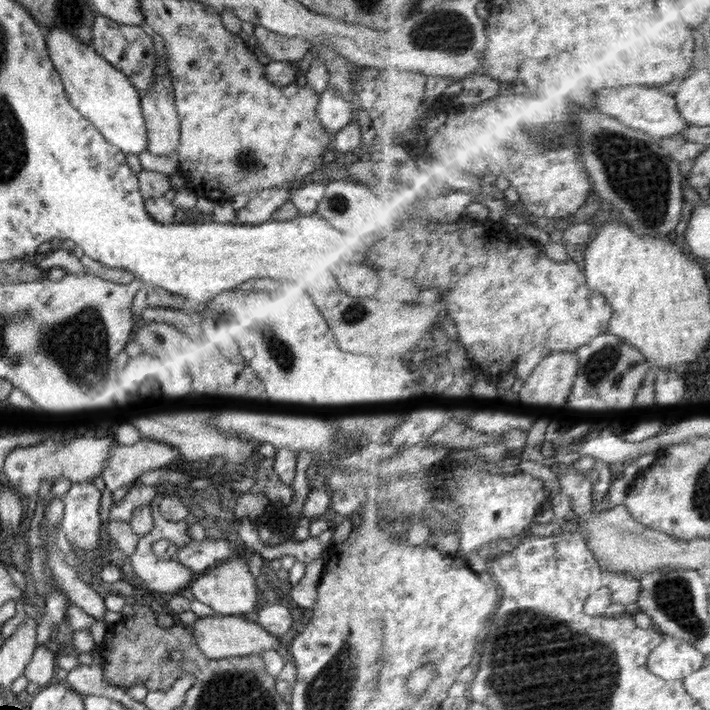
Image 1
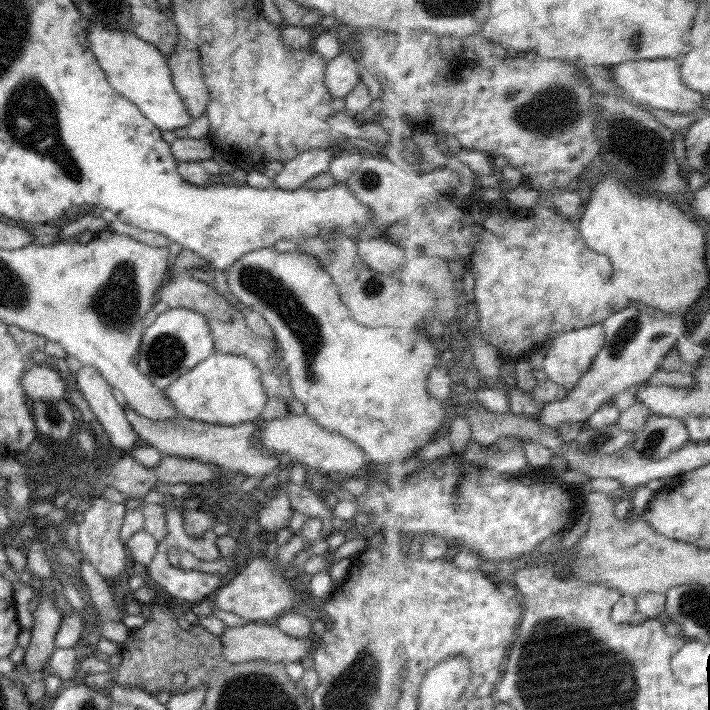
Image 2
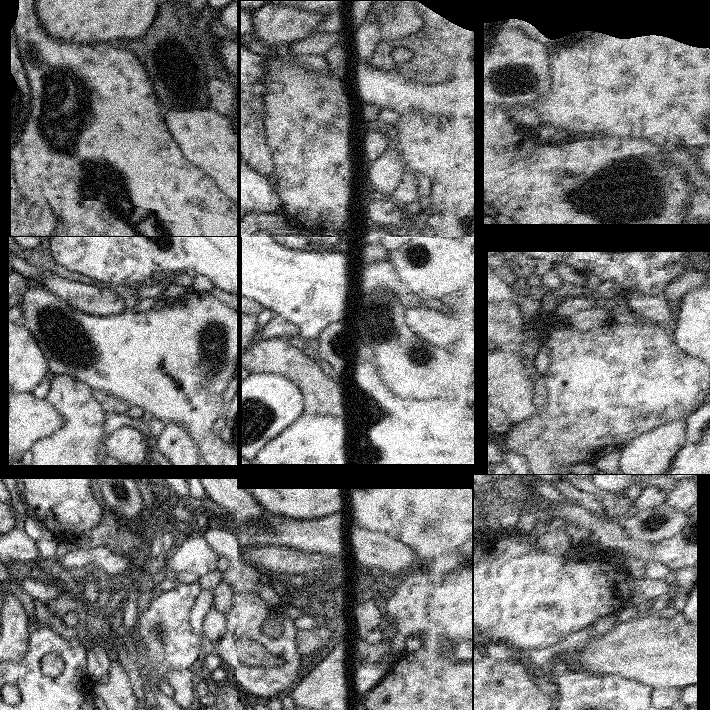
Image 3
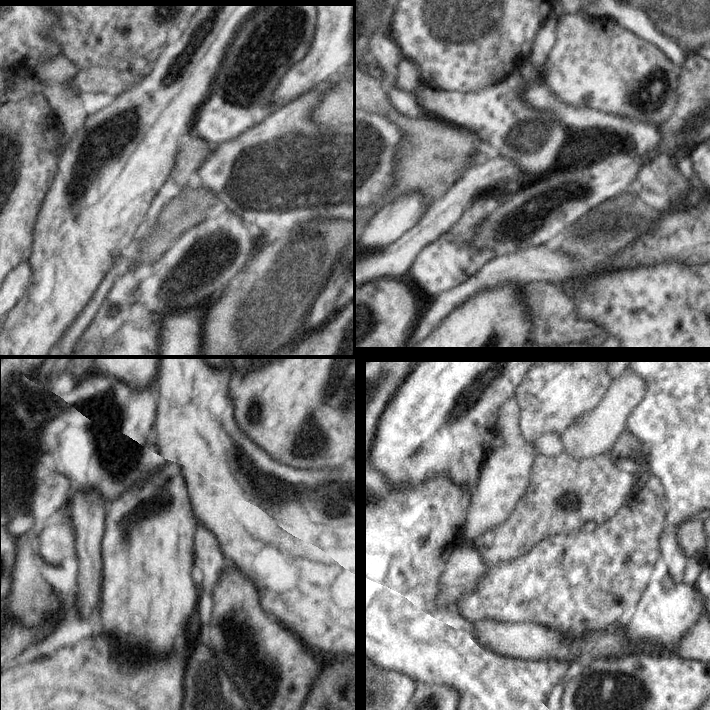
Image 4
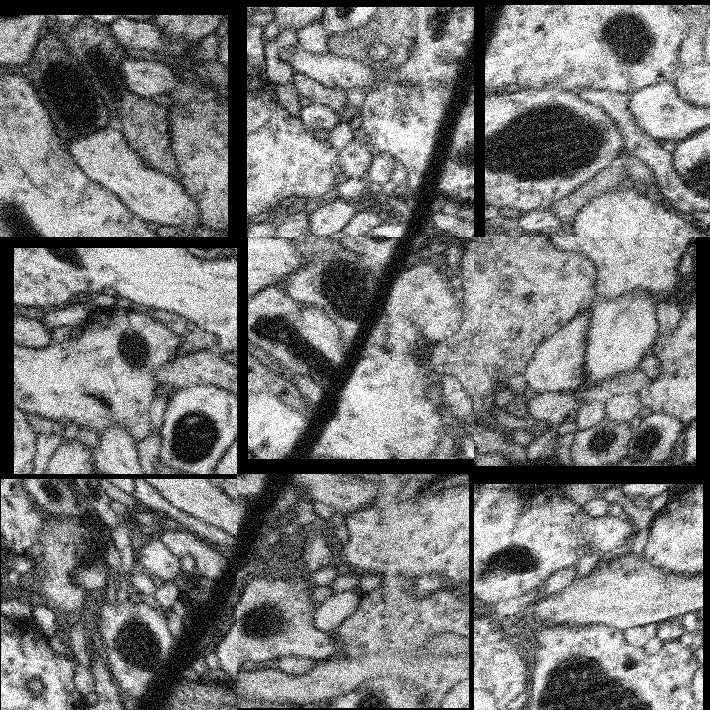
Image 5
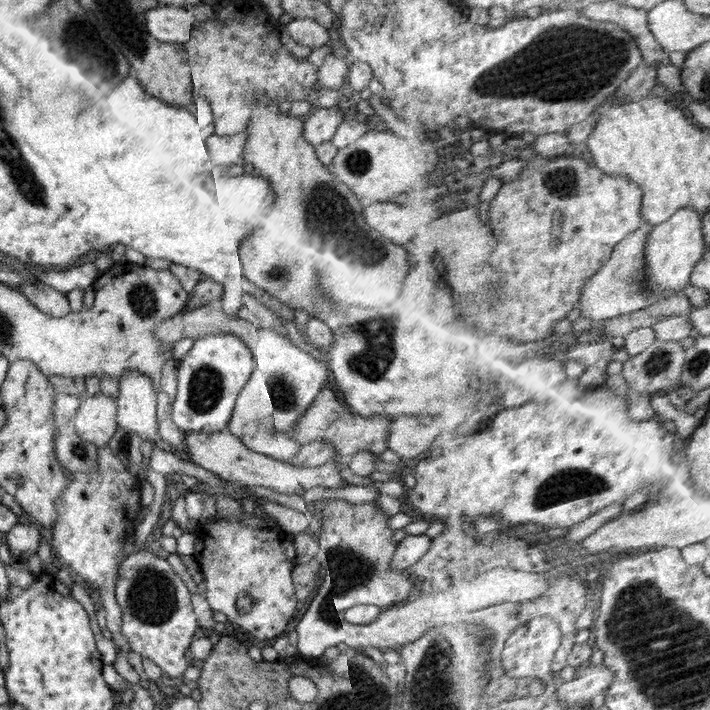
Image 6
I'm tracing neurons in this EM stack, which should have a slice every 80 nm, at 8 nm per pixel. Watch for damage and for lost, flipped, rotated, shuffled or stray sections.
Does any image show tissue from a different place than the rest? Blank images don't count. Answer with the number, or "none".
4

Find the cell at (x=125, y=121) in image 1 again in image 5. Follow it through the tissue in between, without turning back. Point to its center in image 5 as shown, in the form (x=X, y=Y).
(x=105, y=157)

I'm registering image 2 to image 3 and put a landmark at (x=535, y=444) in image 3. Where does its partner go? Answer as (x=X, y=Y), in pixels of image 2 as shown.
(x=466, y=345)

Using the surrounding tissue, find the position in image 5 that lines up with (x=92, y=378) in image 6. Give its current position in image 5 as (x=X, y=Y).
(x=69, y=414)

